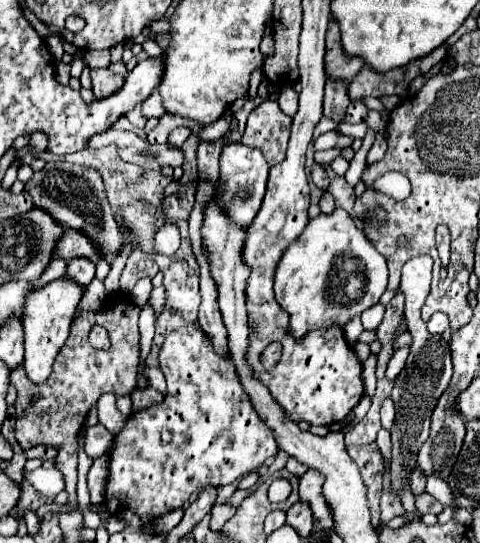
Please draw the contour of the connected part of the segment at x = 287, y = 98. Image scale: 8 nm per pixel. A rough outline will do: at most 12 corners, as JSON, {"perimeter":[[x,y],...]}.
{"perimeter":[[293,87],[279,91],[279,107],[285,115],[297,113],[297,93]]}

